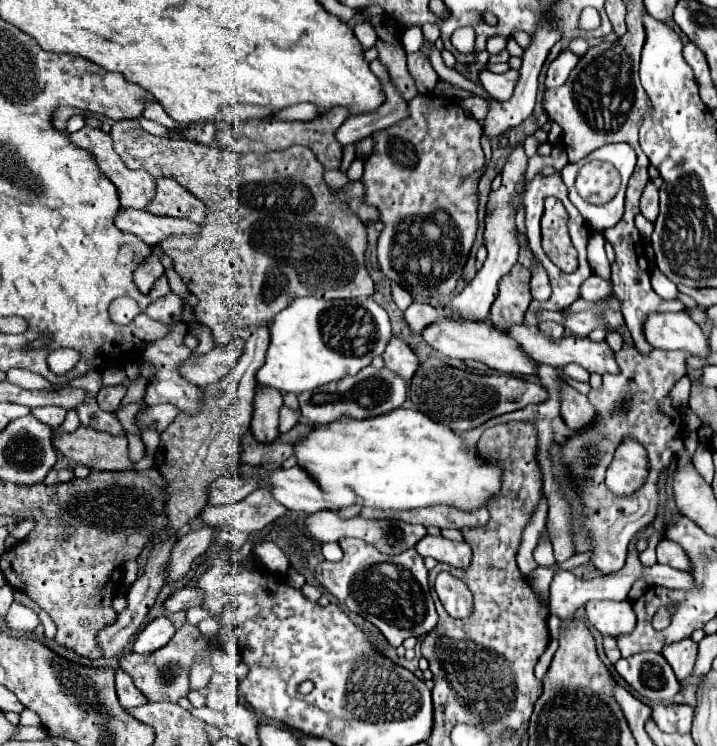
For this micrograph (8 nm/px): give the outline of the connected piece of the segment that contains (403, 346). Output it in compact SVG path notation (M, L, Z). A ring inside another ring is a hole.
M399 334L391 336L383 352L383 358L385 358L385 366L391 368L393 372L399 372L399 376L403 376L405 380L411 380L411 376L415 374L419 366L415 352L409 348L409 344Z

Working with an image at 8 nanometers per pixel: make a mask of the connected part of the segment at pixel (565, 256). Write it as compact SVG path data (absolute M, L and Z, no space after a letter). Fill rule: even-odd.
M547 198L543 220L541 220L543 250L557 268L561 268L563 272L575 272L577 270L577 250L571 242L567 222L569 222L569 216L561 200Z

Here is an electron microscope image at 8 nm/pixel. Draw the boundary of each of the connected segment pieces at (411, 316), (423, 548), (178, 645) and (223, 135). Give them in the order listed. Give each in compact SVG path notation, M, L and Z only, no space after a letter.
M415 300L415 302L405 310L405 320L409 322L411 330L413 330L413 332L419 332L419 334L421 334L421 330L423 330L425 326L433 324L437 318L439 318L439 310L433 308L431 304L427 304L427 302L417 302L417 300Z
M425 536L415 544L421 556L433 556L437 562L445 562L455 568L465 568L471 562L471 548L467 542L453 542L443 536Z
M183 624L181 630L175 632L171 644L167 648L161 648L159 652L151 656L139 656L135 652L125 654L119 660L119 666L133 678L135 686L141 690L141 694L147 698L147 702L177 702L189 692L189 678L187 670L195 658L197 652L201 652L207 646L207 640L197 630L197 626Z
M331 108L327 114L315 118L313 122L261 122L257 126L239 124L239 126L233 126L233 128L217 130L215 140L217 140L217 146L221 150L231 150L235 154L251 154L251 152L265 154L265 152L289 148L291 144L303 144L303 146L309 146L315 152L315 156L319 158L319 162L323 164L323 168L327 168L327 170L339 170L341 168L341 146L335 140L333 132L349 116L351 116L351 112L347 108Z

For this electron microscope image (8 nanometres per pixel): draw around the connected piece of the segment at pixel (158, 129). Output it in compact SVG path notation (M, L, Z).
M139 116L139 118L136 118L136 119L139 120L141 127L147 132L149 132L150 134L153 134L159 137L166 137L169 133L169 130L166 127L160 124L157 124L156 122L147 120L143 118L143 116Z

